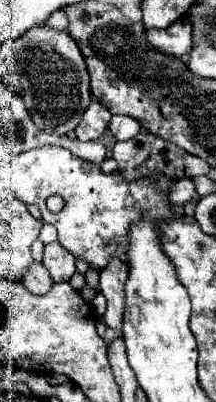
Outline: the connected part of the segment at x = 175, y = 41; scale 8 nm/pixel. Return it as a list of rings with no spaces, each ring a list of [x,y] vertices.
[[[182,17],[180,21],[172,23],[170,27],[162,29],[162,31],[148,31],[148,43],[158,49],[158,51],[166,51],[170,55],[186,55],[190,53],[192,47],[192,25],[188,17]]]

